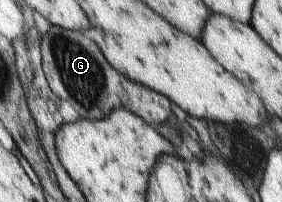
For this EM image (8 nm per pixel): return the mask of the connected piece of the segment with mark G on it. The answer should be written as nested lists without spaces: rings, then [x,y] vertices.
[[[51,25],[50,31],[42,39],[42,67],[50,89],[60,100],[68,101],[80,118],[103,119],[116,107],[124,107],[136,112],[146,123],[158,124],[172,119],[170,101],[164,95],[132,83],[116,69],[112,69],[112,65],[100,53],[98,45],[81,31]]]

